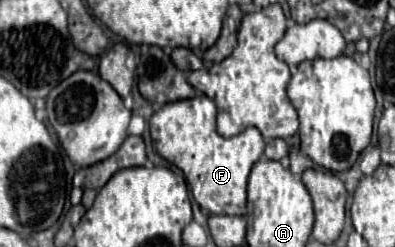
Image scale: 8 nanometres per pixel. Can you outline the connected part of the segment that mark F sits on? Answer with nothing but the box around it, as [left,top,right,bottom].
[149,96,265,216]

